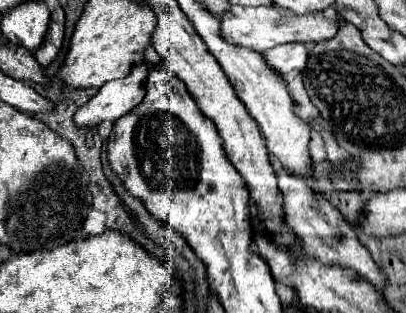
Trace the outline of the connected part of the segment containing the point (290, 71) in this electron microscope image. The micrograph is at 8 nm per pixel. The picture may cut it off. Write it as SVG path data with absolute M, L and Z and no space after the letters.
M298 41L298 43L276 45L264 55L268 57L270 65L278 67L278 73L284 73L286 81L292 81L296 75L300 75L306 69L310 53L312 53L312 45Z

